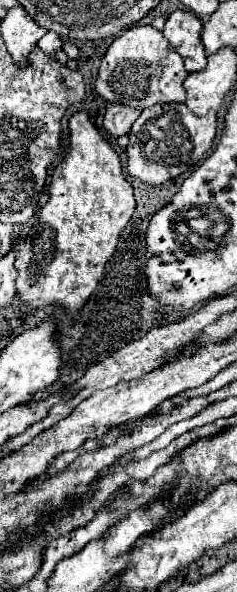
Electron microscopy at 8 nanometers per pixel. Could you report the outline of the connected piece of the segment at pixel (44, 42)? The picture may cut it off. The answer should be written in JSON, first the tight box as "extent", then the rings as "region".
{"extent":[38,32,62,60],"region":[[[48,32],[48,36],[44,36],[40,42],[38,42],[38,48],[46,54],[46,56],[50,56],[52,60],[56,60],[56,52],[60,52],[62,50],[62,38],[58,36],[58,34],[54,34],[54,32]]]}

